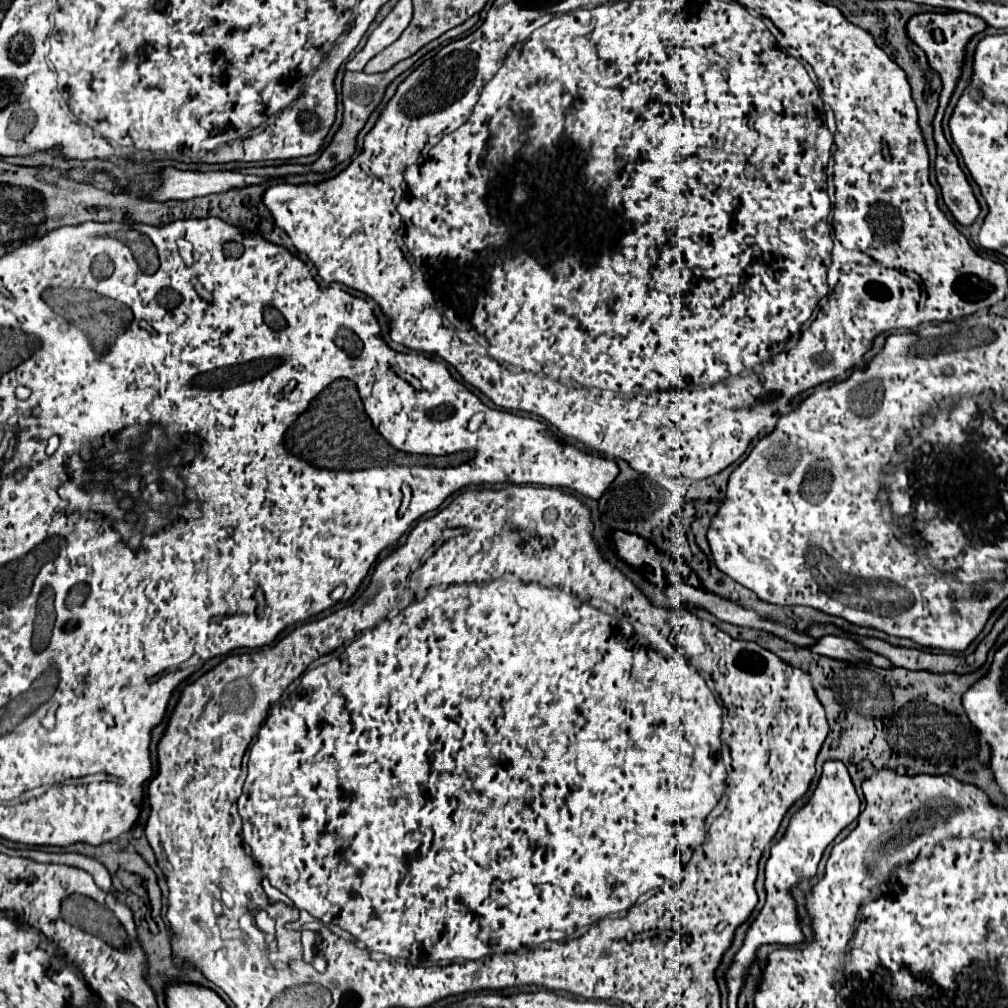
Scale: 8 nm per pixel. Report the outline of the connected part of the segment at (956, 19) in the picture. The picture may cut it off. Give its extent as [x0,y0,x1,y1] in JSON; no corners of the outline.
[905,11,987,121]

